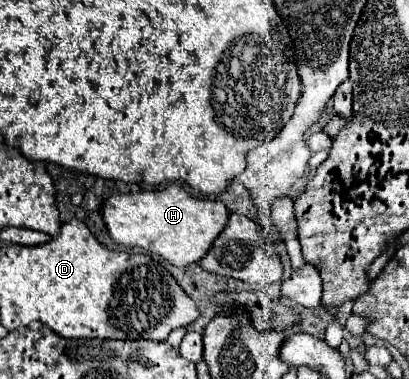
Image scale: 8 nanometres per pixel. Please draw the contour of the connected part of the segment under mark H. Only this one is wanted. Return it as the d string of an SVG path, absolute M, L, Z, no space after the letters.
M169 183L163 189L111 195L103 203L103 219L115 243L143 247L161 255L171 265L189 267L203 259L215 237L227 227L229 209L221 201L195 199L181 185Z

